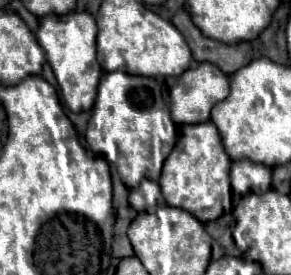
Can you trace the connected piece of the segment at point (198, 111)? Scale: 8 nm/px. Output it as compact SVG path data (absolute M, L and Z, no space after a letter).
M202 62L186 70L169 92L169 106L172 120L176 124L196 124L210 118L210 110L216 102L222 102L228 96L228 76L208 62Z

